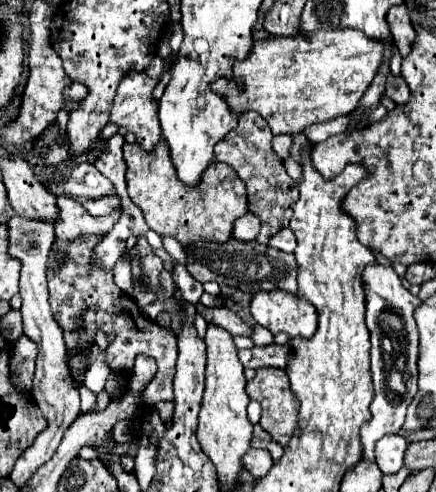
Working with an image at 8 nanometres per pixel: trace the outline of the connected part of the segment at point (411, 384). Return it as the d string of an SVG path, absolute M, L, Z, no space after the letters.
M370 263L362 271L364 295L366 295L366 327L370 331L370 369L374 383L374 401L370 405L372 419L360 429L364 455L374 459L374 445L380 437L388 433L398 433L404 423L406 409L412 397L418 391L418 335L414 309L420 305L420 299L402 287L400 277L388 265Z

